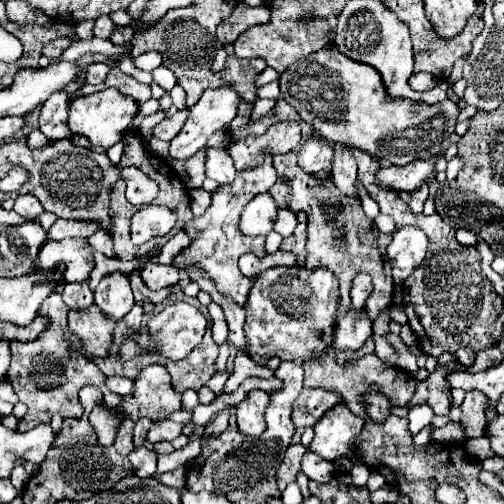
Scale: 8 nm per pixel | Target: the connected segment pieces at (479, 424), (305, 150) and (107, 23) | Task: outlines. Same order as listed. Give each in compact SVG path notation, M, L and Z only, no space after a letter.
M469 391L461 405L461 425L469 439L485 435L487 397L481 391Z
M317 135L309 137L301 149L299 149L299 167L307 173L319 173L323 169L331 169L331 159L333 159L333 149L323 143Z
M103 15L103 17L99 17L99 19L95 21L93 35L95 35L95 37L101 37L101 39L109 39L109 35L111 35L113 29L115 29L115 23L113 23L107 15Z

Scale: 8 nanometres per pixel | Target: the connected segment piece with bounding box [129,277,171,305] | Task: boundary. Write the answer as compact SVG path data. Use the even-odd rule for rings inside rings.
M129 279L131 281L131 287L133 287L133 295L135 295L135 303L143 305L143 303L151 302L153 304L162 303L171 293L170 288L166 287L160 291L151 291L144 283L139 279Z

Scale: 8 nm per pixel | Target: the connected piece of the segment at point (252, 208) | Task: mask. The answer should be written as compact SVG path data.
M259 193L245 209L241 215L241 231L245 235L267 235L277 219L277 207L275 201L269 193Z

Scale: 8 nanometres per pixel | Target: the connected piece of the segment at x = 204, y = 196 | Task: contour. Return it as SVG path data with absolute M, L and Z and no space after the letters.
M202 188L190 193L190 207L195 217L202 216L211 203L211 194Z

